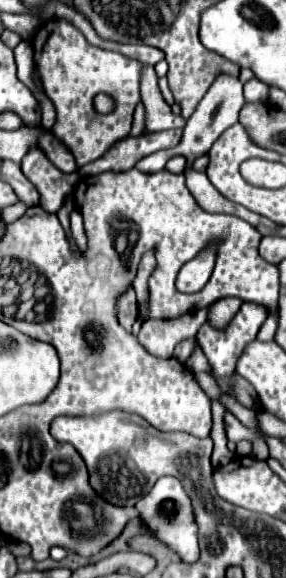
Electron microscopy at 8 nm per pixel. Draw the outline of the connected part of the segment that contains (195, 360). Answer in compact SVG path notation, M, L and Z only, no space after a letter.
M195 342L195 348L193 348L193 354L187 358L185 366L187 366L191 372L195 372L195 374L199 374L199 372L211 374L211 366L209 366L209 362L207 362L207 358L205 358L205 354L203 354L203 350L199 348L197 342Z

